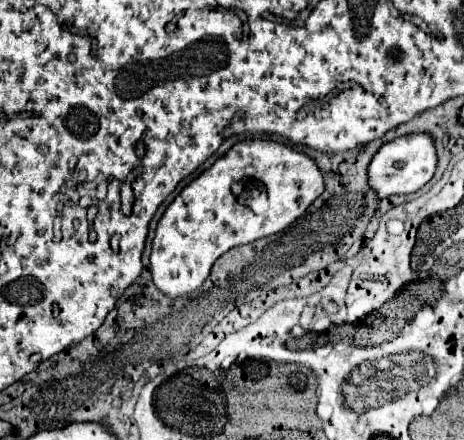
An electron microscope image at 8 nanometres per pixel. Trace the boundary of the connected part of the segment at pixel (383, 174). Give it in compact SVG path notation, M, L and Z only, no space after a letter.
M410 134L400 136L384 144L368 166L368 186L376 192L378 198L390 198L396 194L418 192L434 174L436 168L436 150L428 134Z

